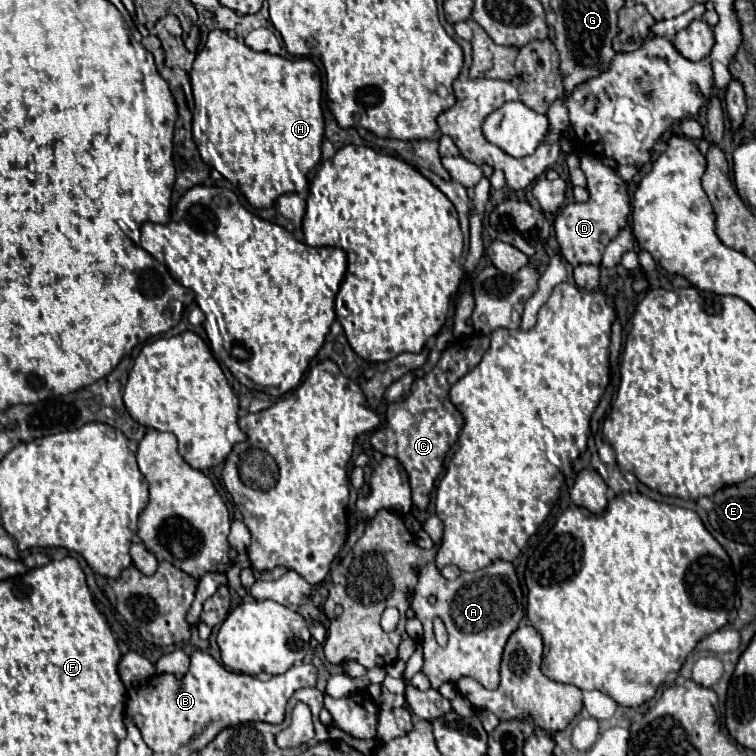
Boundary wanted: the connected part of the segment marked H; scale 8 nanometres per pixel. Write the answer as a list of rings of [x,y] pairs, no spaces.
[[[213,30],[205,48],[197,54],[189,72],[195,110],[193,140],[205,164],[223,174],[255,208],[271,208],[279,196],[301,192],[309,186],[309,172],[321,162],[323,112],[321,74],[309,58],[287,60],[267,52],[255,52],[223,30]]]

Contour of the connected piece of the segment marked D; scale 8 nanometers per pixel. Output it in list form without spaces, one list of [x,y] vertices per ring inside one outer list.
[[[585,154],[581,158],[581,168],[585,172],[589,199],[587,202],[569,202],[557,214],[557,220],[555,220],[559,254],[571,266],[599,264],[603,258],[605,246],[627,226],[629,212],[631,212],[627,182],[621,180],[615,170],[611,170],[597,156],[591,156],[591,154]]]

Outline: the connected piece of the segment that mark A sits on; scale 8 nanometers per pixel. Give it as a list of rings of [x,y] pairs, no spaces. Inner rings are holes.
[[[497,560],[491,566],[477,570],[477,572],[461,572],[461,576],[457,580],[447,580],[441,576],[441,570],[437,568],[435,562],[429,562],[427,566],[423,566],[421,574],[419,574],[419,582],[415,586],[415,604],[411,604],[411,608],[415,610],[415,616],[421,620],[425,634],[423,634],[423,656],[425,656],[425,666],[423,672],[429,676],[431,686],[435,690],[439,690],[439,686],[443,682],[457,682],[461,676],[469,676],[473,680],[477,680],[479,684],[483,684],[487,690],[495,690],[499,684],[499,662],[501,662],[501,654],[503,648],[507,644],[507,638],[517,630],[521,618],[523,618],[523,594],[519,588],[519,580],[515,574],[515,568],[511,562],[503,562]],[[435,596],[437,602],[431,604],[429,598]],[[439,616],[449,632],[449,644],[445,648],[441,648],[435,640],[433,634],[433,618]]]

